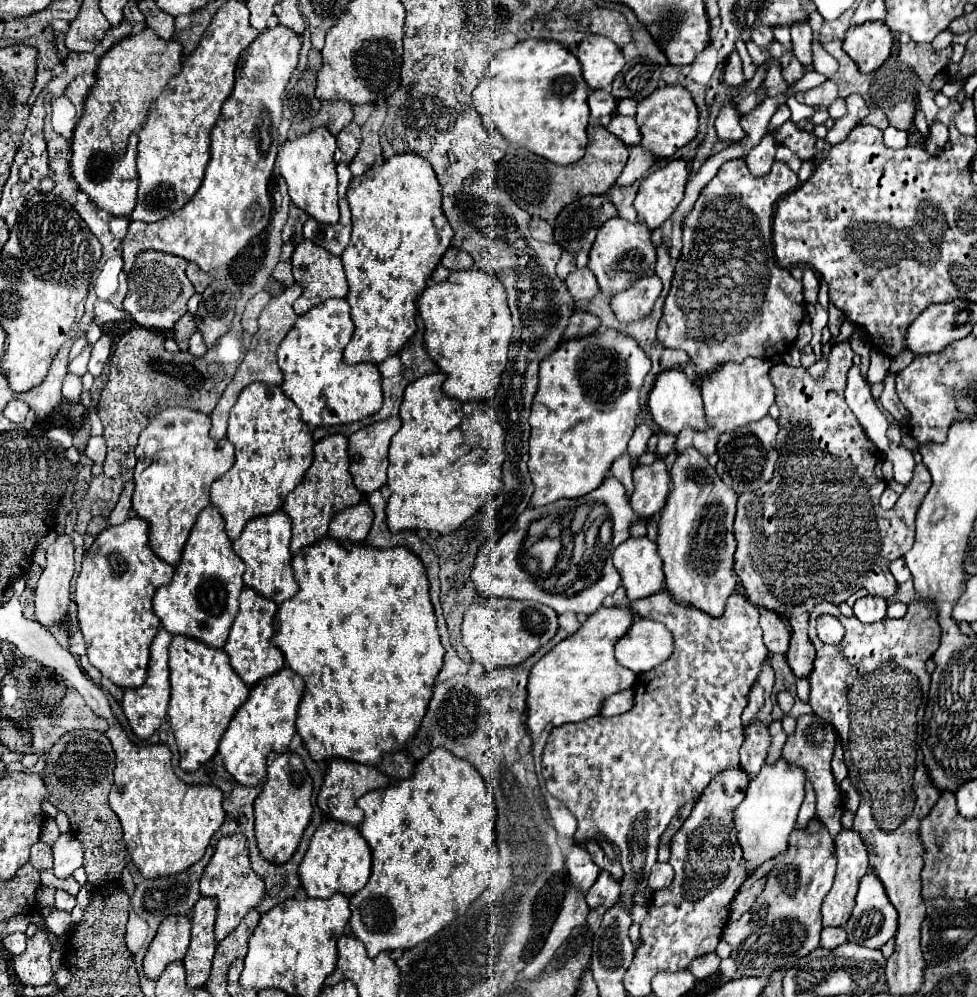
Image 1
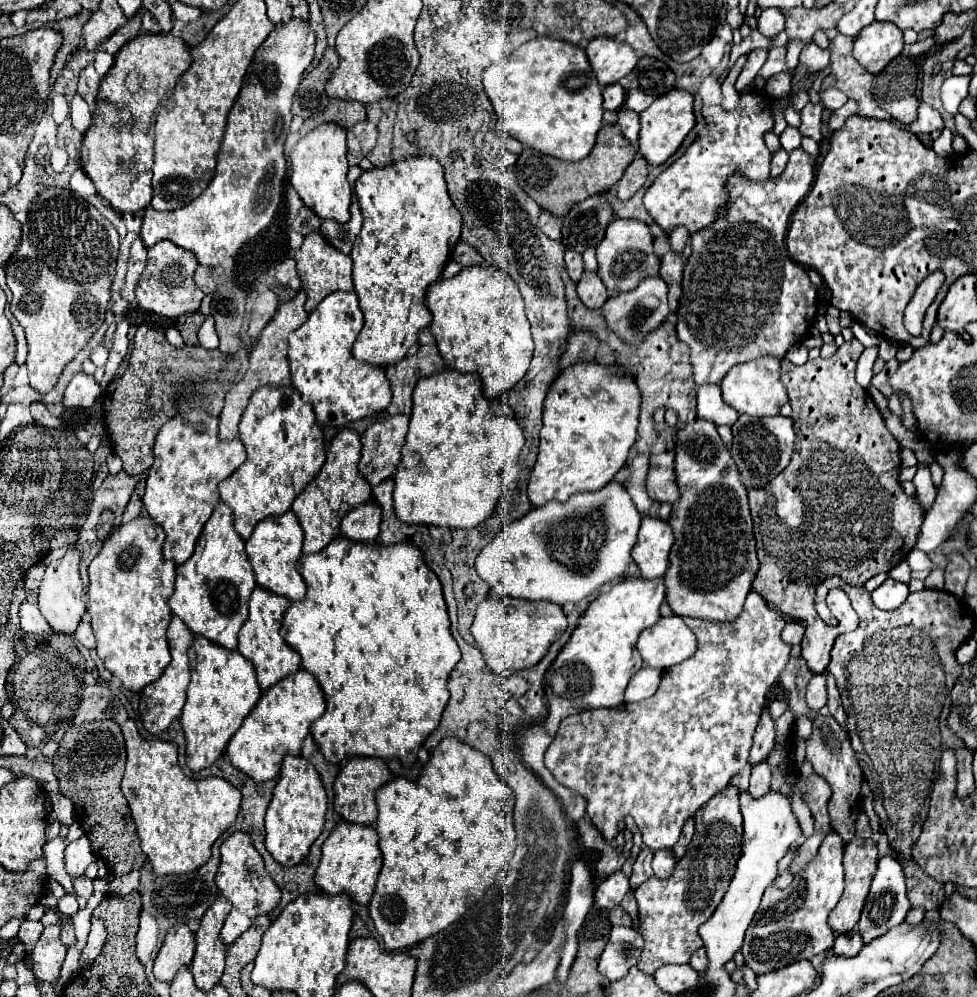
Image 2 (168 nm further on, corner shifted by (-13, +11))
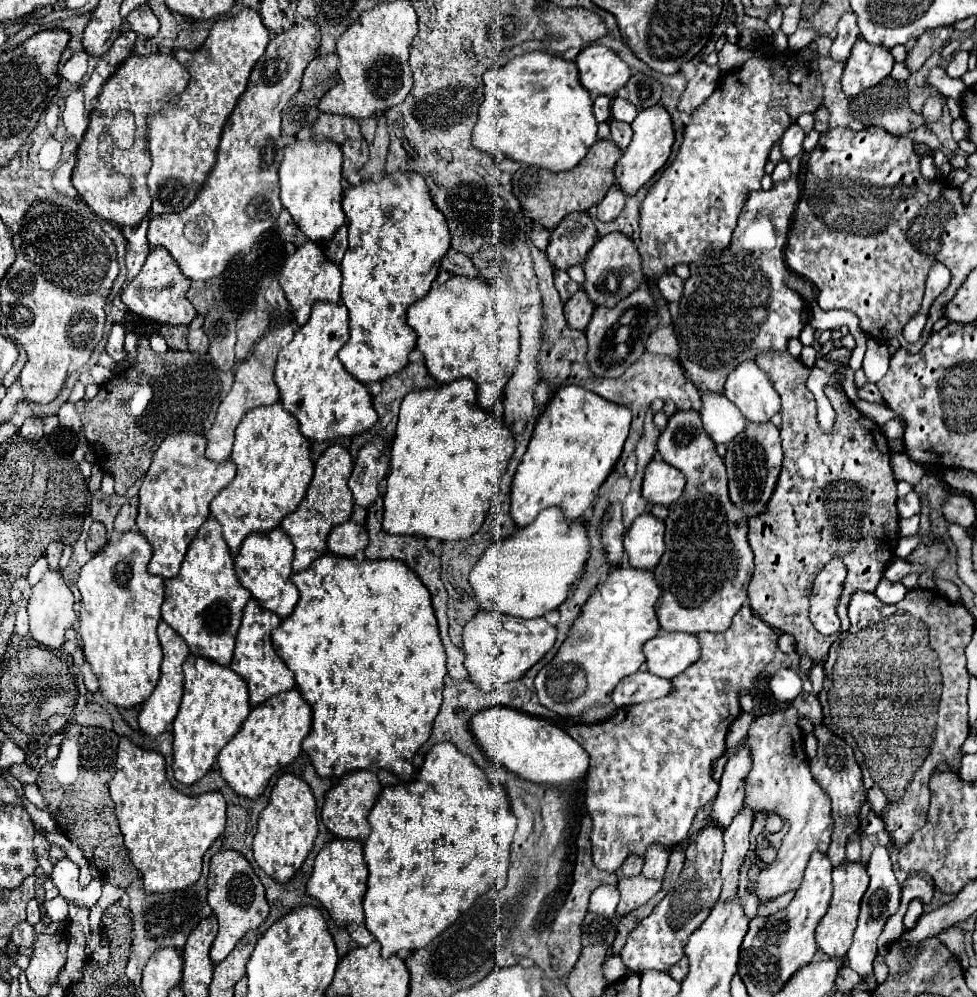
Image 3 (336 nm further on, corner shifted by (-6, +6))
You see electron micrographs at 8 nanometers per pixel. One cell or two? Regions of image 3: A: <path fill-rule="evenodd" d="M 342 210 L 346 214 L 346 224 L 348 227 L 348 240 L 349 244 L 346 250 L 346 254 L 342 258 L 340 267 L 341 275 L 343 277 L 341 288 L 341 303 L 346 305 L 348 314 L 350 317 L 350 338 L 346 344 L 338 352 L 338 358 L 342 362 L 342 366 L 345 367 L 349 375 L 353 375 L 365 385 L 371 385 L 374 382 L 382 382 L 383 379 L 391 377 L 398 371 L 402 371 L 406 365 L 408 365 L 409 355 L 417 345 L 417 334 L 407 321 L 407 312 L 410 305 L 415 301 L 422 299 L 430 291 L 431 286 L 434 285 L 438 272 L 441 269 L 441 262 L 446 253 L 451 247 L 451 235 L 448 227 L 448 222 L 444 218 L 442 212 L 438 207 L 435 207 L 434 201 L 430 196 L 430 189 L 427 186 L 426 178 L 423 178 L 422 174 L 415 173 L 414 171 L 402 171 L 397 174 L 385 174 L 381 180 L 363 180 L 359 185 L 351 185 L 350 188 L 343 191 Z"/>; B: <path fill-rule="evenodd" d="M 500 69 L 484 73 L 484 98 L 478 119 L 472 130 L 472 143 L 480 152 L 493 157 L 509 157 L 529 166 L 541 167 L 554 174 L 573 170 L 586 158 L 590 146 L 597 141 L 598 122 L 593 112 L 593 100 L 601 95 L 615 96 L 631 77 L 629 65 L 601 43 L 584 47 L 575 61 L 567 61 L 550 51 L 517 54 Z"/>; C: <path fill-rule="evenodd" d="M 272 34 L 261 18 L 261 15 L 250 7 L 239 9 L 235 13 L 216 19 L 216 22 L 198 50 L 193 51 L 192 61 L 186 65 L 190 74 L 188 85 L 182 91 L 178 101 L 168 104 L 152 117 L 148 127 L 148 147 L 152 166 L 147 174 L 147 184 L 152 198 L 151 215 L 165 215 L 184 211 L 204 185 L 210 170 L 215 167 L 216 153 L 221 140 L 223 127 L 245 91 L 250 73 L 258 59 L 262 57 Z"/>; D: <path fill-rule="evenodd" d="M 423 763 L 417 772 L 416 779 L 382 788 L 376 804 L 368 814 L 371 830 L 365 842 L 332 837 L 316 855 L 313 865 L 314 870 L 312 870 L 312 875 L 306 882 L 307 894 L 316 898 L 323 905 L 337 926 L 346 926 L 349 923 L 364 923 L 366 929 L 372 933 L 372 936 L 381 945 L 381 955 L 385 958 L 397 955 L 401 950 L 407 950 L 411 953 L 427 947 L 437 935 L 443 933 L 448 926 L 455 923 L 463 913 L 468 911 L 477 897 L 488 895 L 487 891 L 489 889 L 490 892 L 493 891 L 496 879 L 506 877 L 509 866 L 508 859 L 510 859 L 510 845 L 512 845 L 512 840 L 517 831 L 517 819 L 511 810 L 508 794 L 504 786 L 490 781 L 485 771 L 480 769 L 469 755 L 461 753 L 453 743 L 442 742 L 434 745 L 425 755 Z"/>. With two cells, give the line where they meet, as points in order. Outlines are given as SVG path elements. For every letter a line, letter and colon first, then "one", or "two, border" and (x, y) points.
A: one
B: two, border (575, 61), (579, 82), (593, 99)
C: one
D: two, border (363, 842), (363, 859), (368, 871), (366, 889), (362, 901), (364, 911), (363, 922)

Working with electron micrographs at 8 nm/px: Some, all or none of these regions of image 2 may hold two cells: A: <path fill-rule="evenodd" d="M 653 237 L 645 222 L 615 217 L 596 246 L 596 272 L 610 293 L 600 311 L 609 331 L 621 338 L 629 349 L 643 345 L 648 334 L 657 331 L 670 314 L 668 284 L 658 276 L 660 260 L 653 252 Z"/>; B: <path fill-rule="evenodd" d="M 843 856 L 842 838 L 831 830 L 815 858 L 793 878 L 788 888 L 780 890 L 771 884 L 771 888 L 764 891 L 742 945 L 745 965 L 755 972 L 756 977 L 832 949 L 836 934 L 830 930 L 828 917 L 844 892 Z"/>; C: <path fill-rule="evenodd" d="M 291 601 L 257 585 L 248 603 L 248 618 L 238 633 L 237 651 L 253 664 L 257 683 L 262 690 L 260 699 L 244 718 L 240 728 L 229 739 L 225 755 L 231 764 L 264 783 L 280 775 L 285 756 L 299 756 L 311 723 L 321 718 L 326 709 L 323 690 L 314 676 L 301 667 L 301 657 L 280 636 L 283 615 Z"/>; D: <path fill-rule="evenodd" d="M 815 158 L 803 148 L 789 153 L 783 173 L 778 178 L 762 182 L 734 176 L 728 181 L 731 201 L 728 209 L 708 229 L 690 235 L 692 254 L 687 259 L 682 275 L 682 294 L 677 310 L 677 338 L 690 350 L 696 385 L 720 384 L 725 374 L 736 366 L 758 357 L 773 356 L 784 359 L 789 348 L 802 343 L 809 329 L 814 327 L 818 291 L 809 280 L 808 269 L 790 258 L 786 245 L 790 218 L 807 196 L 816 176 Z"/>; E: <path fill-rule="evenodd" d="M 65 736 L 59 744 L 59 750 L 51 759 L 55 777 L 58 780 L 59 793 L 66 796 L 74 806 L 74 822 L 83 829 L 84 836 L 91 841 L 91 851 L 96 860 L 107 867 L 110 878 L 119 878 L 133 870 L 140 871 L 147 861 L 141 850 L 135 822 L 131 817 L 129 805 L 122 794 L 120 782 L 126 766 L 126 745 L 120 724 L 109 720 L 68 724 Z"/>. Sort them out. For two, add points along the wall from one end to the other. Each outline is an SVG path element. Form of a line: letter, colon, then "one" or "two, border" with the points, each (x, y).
A: two, border (657, 275), (648, 275), (628, 291), (610, 293)
B: one
C: two, border (301, 669), (299, 668), (294, 673), (283, 677), (262, 691)
D: one
E: one

